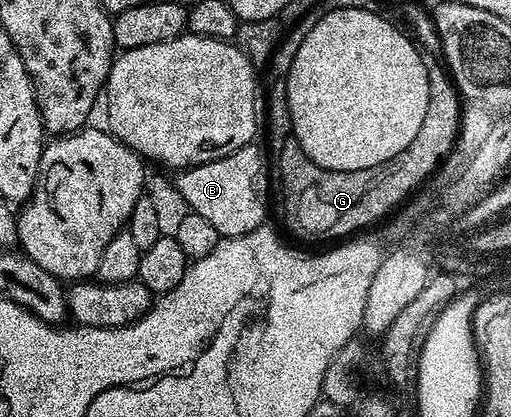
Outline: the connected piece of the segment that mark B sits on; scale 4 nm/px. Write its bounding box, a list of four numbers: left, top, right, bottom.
[173,146,267,239]

